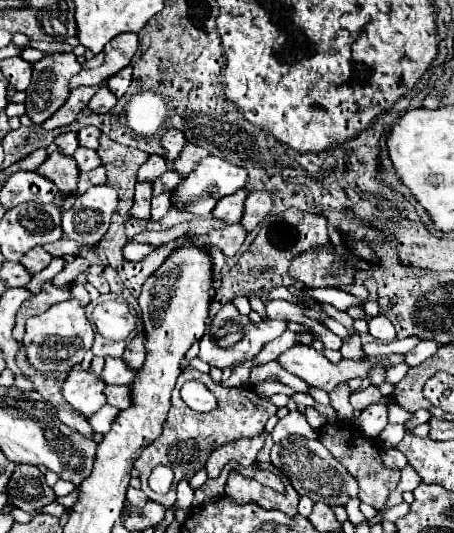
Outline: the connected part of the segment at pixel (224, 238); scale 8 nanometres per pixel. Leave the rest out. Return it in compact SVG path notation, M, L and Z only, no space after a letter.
M237 223L237 225L229 225L229 227L221 229L221 231L213 229L209 233L209 243L215 245L215 247L221 247L227 257L233 257L239 251L245 237L247 237L245 227L241 223Z

